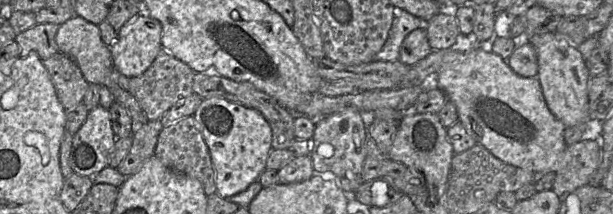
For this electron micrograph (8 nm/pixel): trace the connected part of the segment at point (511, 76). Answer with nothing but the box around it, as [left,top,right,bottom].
[438,43,566,173]

